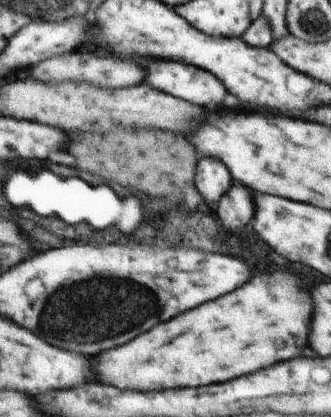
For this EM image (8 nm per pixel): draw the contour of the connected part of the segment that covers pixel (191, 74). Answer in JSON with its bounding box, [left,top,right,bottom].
[145,59,227,106]

